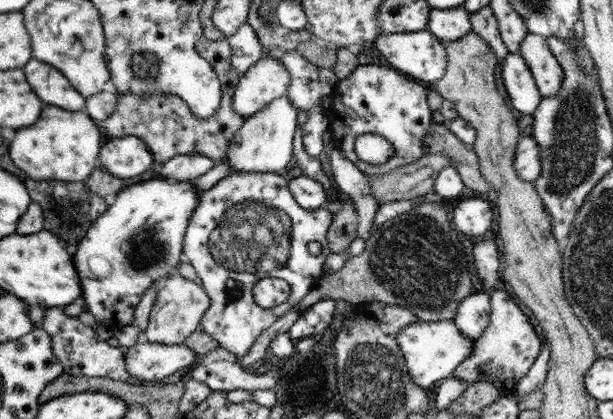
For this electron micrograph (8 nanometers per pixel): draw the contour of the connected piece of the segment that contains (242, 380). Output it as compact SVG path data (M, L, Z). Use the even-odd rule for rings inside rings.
M220 347L197 361L192 378L204 382L213 392L224 393L262 388L270 390L278 384L279 371L268 370L263 375L257 375L252 370L242 368L237 359L231 352Z

